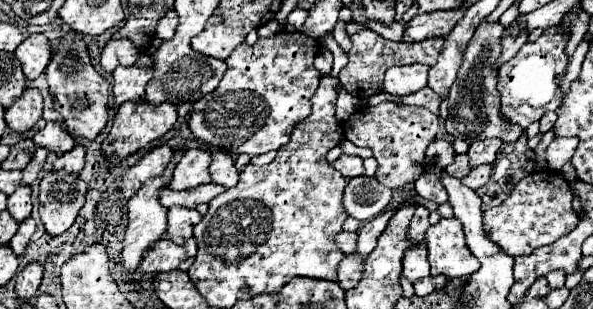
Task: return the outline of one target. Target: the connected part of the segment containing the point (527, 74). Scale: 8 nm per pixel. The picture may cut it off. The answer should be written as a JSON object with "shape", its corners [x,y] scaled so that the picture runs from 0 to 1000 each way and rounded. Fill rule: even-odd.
{"shape":[[[938,78],[917,97],[904,136],[887,136],[863,194],[843,214],[843,265],[840,265],[840,298],[847,304],[843,362],[853,388],[860,388],[863,401],[877,401],[880,414],[890,414],[897,395],[911,388],[924,356],[938,356],[941,337],[948,337],[951,304],[944,298],[941,324],[938,291],[958,214],[958,181],[951,168],[954,136],[958,129],[944,117],[944,78]]]}

